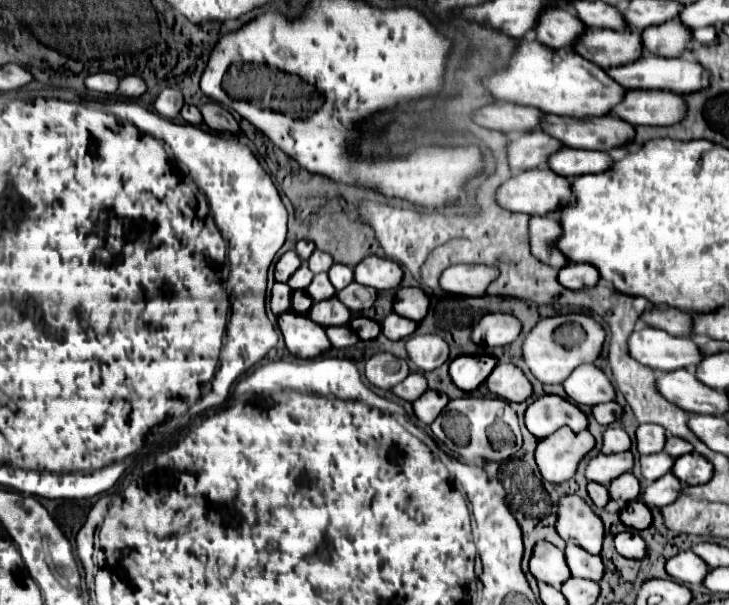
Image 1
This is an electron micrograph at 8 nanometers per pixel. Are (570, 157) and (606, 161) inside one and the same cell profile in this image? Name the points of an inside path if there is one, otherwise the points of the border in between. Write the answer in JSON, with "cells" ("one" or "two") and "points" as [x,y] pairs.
{"cells":"one","points":[[571,167]]}

